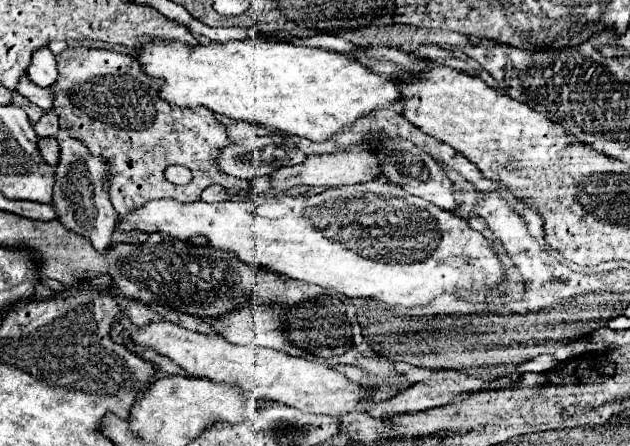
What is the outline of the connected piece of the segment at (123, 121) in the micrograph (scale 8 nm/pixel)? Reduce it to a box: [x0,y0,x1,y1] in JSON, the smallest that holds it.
[53,47,249,215]

